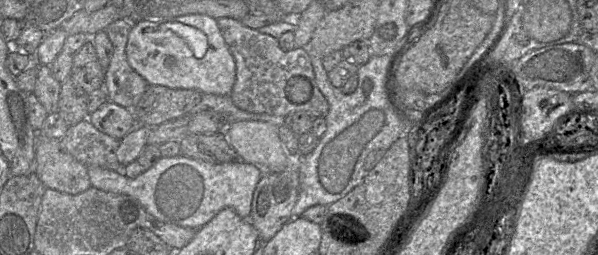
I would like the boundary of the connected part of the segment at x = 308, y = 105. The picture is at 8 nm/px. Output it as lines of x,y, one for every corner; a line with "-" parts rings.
220,18
217,21
236,63
236,81
231,98
238,108
281,117
296,112
304,112
313,118
326,117
329,104
316,83
307,48
285,51
278,39
245,26
241,20

